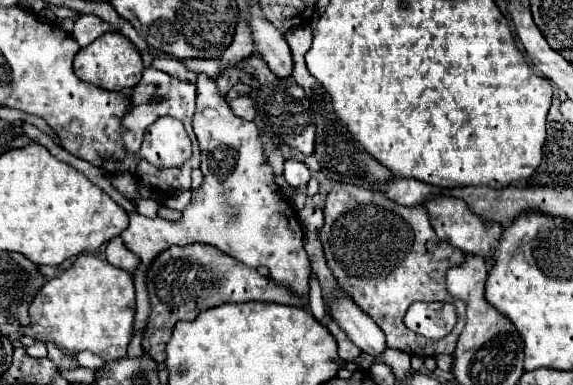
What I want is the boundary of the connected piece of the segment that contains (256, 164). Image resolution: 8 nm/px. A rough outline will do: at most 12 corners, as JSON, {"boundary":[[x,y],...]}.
{"boundary":[[198,73],[194,133],[204,181],[172,223],[130,215],[146,273],[172,245],[210,243],[308,299],[296,211],[258,127]]}

